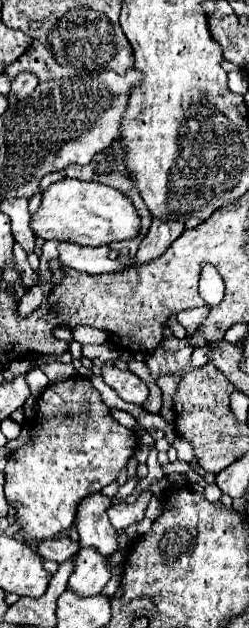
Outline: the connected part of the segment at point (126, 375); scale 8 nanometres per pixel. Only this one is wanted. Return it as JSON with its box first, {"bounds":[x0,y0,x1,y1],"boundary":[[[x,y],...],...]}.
{"bounds":[102,365,148,405],"boundary":[[[104,365],[102,379],[128,403],[142,405],[148,397],[148,387],[144,385],[144,381],[128,369],[118,369],[116,365]]]}

